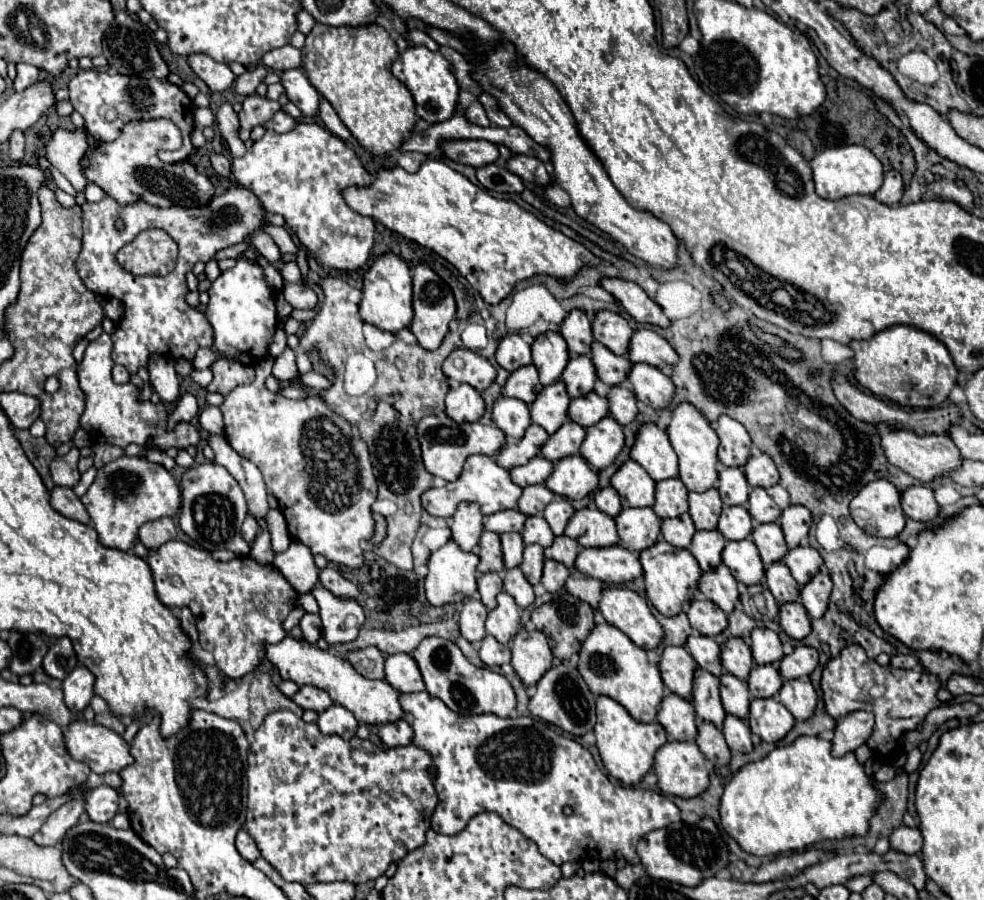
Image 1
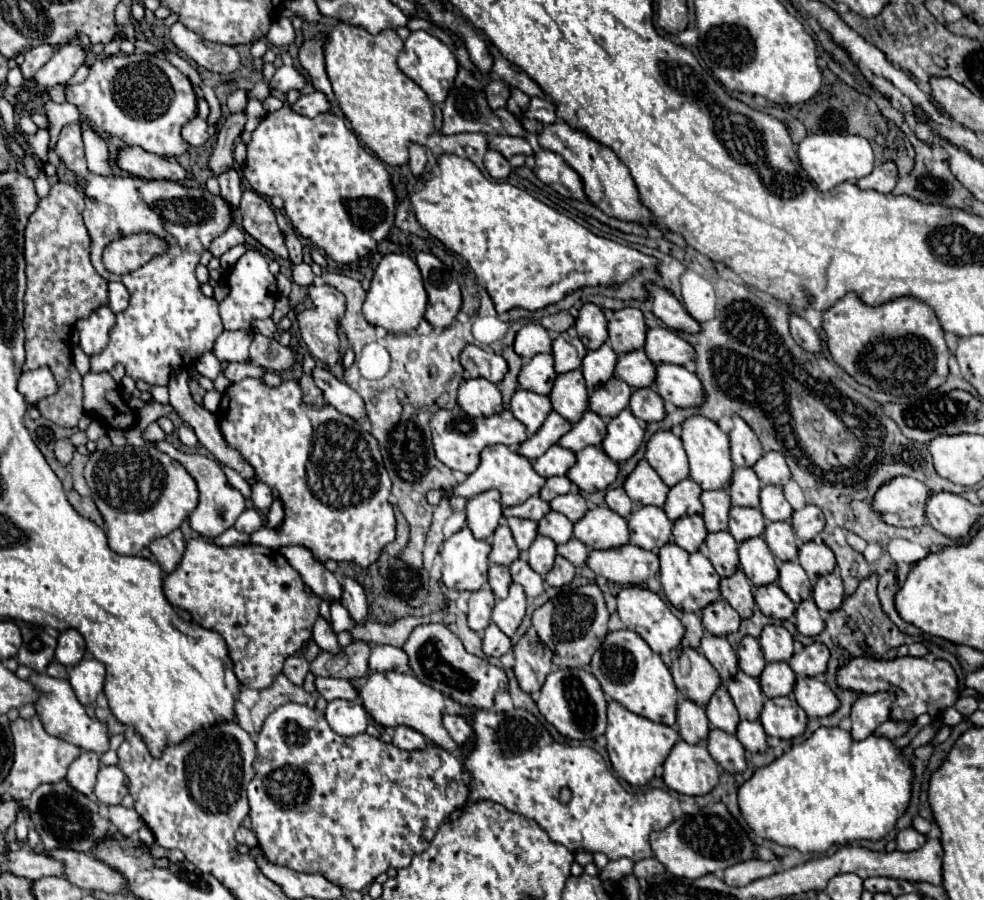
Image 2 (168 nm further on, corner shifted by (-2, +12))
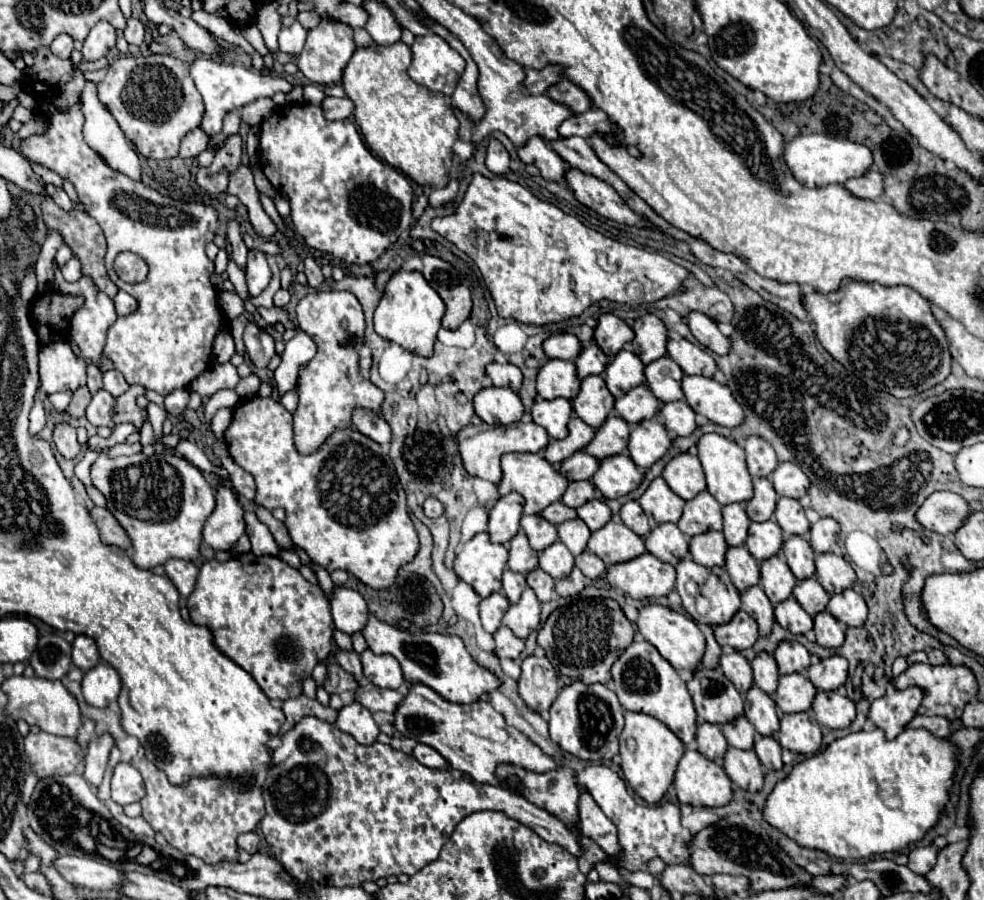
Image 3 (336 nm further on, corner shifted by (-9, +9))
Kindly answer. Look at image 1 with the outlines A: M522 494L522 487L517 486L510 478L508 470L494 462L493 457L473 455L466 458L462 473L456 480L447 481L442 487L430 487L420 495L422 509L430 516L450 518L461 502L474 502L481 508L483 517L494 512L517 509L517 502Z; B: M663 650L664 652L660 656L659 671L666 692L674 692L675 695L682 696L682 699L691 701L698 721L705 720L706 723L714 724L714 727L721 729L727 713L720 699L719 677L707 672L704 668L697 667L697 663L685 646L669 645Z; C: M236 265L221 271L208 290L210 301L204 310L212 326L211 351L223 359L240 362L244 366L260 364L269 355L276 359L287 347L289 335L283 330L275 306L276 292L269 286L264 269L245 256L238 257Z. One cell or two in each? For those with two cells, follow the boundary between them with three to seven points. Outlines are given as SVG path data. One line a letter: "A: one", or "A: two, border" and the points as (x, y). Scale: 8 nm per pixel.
A: one
B: two, border (697, 667), (692, 678), (691, 700)
C: two, border (280, 323), (273, 332), (267, 348), (268, 354)

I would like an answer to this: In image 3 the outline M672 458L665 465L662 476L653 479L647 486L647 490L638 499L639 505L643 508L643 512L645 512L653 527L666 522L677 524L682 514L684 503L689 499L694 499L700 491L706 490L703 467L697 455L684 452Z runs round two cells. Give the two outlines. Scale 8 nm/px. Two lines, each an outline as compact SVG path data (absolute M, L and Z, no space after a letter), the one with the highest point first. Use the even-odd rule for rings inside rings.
M684 452L672 457L665 465L662 477L675 494L688 501L706 490L706 480L697 455Z
M659 476L653 479L647 490L639 496L638 503L654 527L666 522L677 524L686 501L675 494L663 477Z

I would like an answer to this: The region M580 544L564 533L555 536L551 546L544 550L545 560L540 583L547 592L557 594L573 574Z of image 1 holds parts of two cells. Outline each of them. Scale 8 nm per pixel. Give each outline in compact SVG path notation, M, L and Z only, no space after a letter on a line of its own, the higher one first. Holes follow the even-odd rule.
M564 533L555 536L551 546L544 550L545 558L557 560L564 564L569 570L574 570L576 555L578 555L580 544L566 536Z
M545 558L540 583L547 592L557 594L563 589L566 580L573 574L564 564L557 560Z

